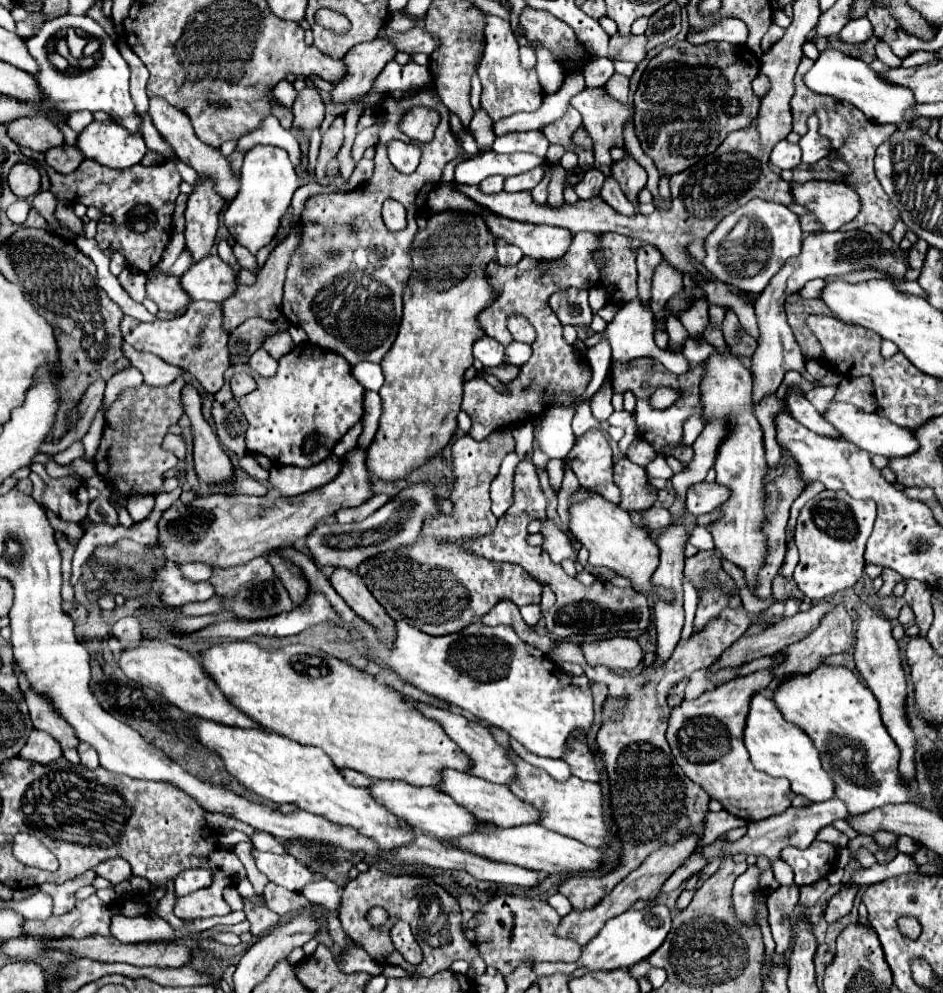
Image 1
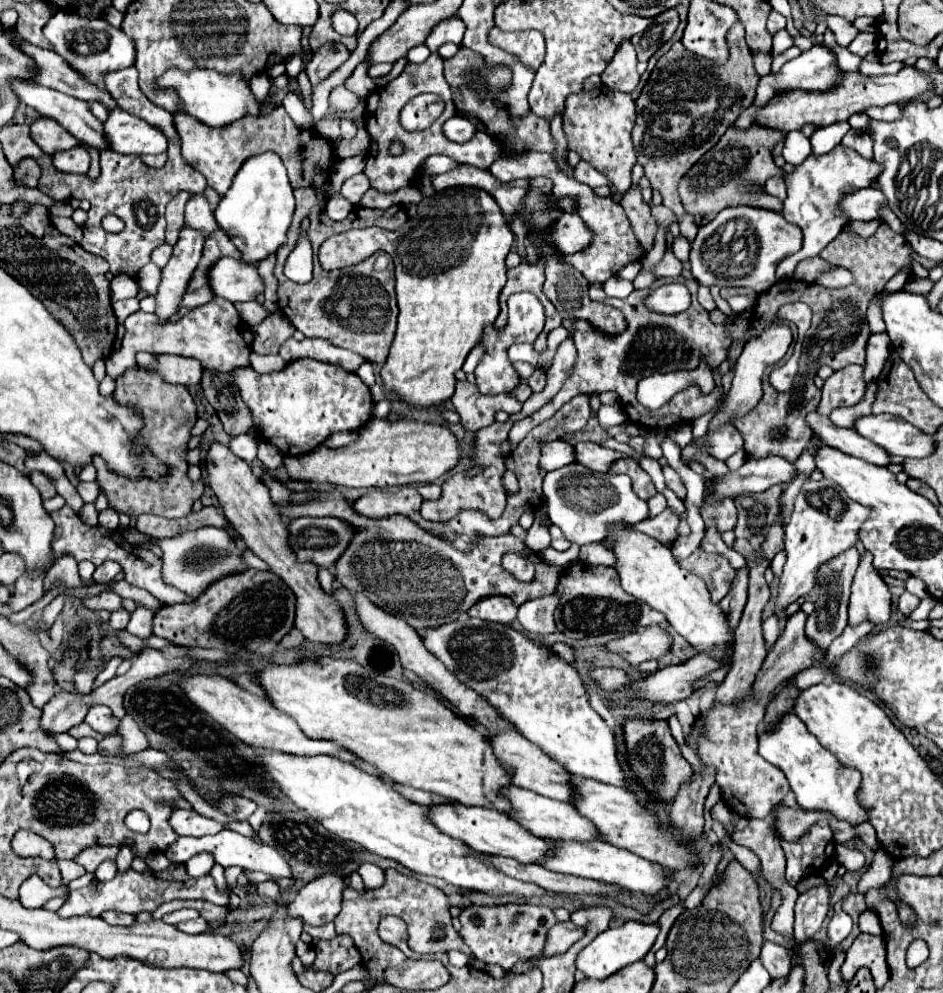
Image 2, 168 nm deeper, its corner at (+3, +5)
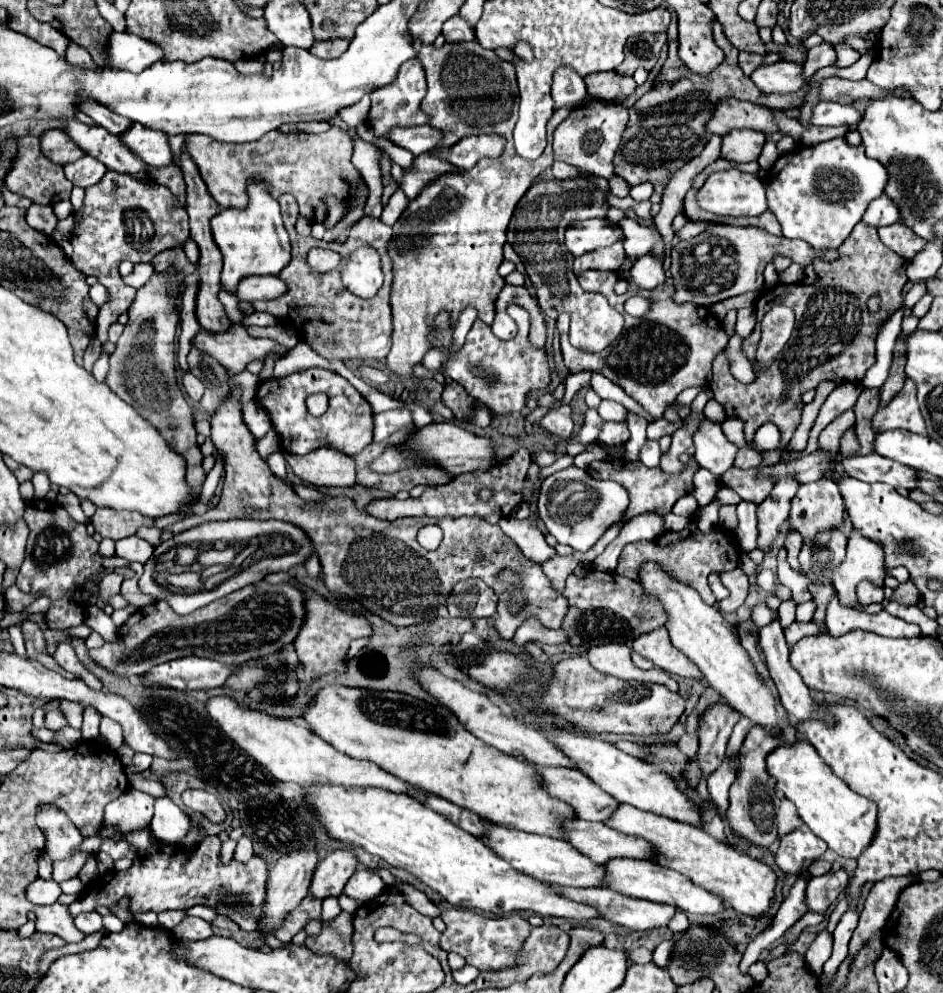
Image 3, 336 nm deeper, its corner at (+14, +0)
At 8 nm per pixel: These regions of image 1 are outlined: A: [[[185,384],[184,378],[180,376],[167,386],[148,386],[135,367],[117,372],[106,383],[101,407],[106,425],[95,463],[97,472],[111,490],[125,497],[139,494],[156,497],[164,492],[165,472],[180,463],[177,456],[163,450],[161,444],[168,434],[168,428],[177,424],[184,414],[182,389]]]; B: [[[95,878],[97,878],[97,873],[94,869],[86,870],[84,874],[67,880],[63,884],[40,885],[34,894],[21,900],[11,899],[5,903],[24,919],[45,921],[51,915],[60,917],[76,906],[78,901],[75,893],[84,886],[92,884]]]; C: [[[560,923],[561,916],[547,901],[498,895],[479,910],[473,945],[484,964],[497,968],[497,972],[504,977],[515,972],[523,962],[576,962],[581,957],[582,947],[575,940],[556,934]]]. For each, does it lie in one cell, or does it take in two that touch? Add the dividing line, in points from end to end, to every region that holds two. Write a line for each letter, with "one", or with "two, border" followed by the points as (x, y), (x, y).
A: two, border (143, 382), (137, 387), (125, 389), (107, 409), (106, 415)
B: two, border (38, 891), (46, 893), (52, 900), (52, 914)
C: one

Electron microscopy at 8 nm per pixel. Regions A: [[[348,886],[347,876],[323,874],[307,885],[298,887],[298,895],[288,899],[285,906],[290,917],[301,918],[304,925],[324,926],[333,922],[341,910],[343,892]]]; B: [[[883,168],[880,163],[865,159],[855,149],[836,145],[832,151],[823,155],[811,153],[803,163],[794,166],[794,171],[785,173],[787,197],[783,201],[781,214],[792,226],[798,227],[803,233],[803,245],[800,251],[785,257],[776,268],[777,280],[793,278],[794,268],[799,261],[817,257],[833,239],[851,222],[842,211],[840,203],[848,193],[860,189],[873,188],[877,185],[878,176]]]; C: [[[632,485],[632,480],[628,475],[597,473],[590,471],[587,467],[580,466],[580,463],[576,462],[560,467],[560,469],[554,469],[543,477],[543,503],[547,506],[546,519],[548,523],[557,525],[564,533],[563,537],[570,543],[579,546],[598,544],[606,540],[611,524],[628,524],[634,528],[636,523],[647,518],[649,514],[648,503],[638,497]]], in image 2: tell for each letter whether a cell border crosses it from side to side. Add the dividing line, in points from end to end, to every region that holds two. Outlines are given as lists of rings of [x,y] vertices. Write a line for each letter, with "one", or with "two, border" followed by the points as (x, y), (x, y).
A: one
B: one
C: one

